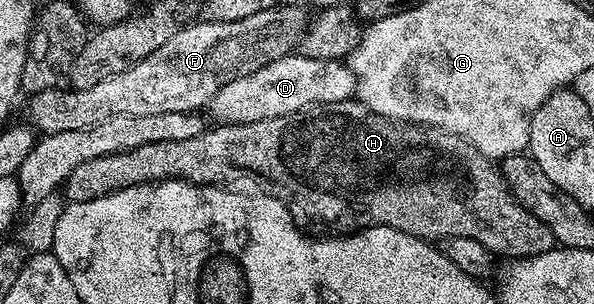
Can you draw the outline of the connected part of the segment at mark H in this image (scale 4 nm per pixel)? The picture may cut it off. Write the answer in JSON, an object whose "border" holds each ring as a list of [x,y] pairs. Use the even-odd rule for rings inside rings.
{"border":[[[358,99],[325,103],[324,105],[310,105],[301,111],[293,111],[289,115],[281,115],[273,119],[261,119],[257,123],[241,123],[240,125],[219,123],[214,127],[216,129],[204,128],[203,133],[193,139],[177,139],[165,143],[145,143],[145,147],[133,147],[133,151],[110,153],[109,155],[101,155],[97,159],[88,159],[85,163],[77,163],[77,167],[73,167],[73,171],[69,171],[67,180],[61,186],[62,196],[68,202],[85,203],[89,199],[97,199],[107,193],[121,191],[125,187],[153,185],[157,181],[166,181],[168,179],[188,181],[190,185],[222,186],[224,183],[230,182],[227,180],[230,179],[231,172],[234,169],[240,169],[256,185],[254,188],[262,196],[276,197],[289,211],[289,215],[295,220],[295,224],[303,231],[311,231],[307,229],[313,228],[314,225],[328,225],[331,228],[328,230],[339,235],[346,235],[358,229],[368,229],[371,225],[380,225],[381,227],[393,227],[397,231],[405,231],[405,235],[422,237],[424,241],[432,243],[442,242],[444,237],[477,239],[477,243],[481,243],[481,247],[487,250],[488,253],[492,255],[500,253],[503,259],[532,257],[556,248],[553,231],[549,231],[549,227],[545,223],[541,223],[541,219],[537,219],[537,215],[533,215],[524,205],[520,205],[516,201],[510,189],[507,188],[507,182],[503,180],[502,172],[497,168],[496,162],[472,147],[467,142],[466,137],[459,137],[455,133],[445,133],[422,125],[409,125],[398,121],[390,121],[388,117],[377,115],[372,109],[365,107],[362,101]]]}

